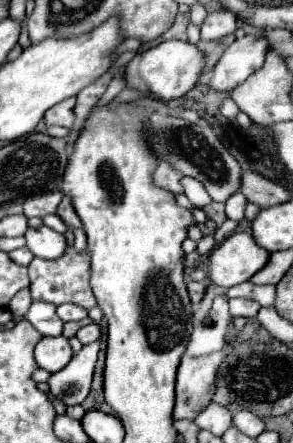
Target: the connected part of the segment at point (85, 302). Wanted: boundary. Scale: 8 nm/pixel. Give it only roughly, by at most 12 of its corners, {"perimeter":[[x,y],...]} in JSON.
{"perimeter":[[74,249],[28,265],[34,301],[96,305],[90,255]]}

